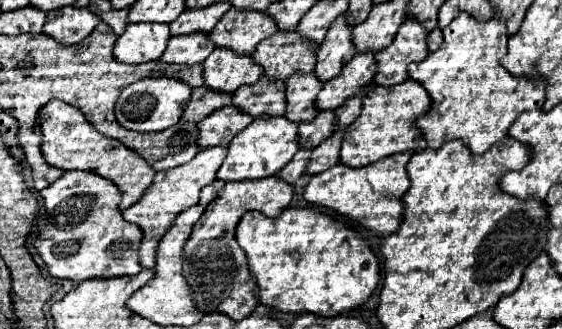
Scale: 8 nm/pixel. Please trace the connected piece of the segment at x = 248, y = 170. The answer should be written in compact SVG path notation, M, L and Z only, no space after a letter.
M255 118L245 130L241 130L227 148L227 158L217 172L217 178L223 182L241 182L241 180L259 180L275 176L299 150L297 144L297 126L287 122L287 118L271 118L271 122L259 122Z

